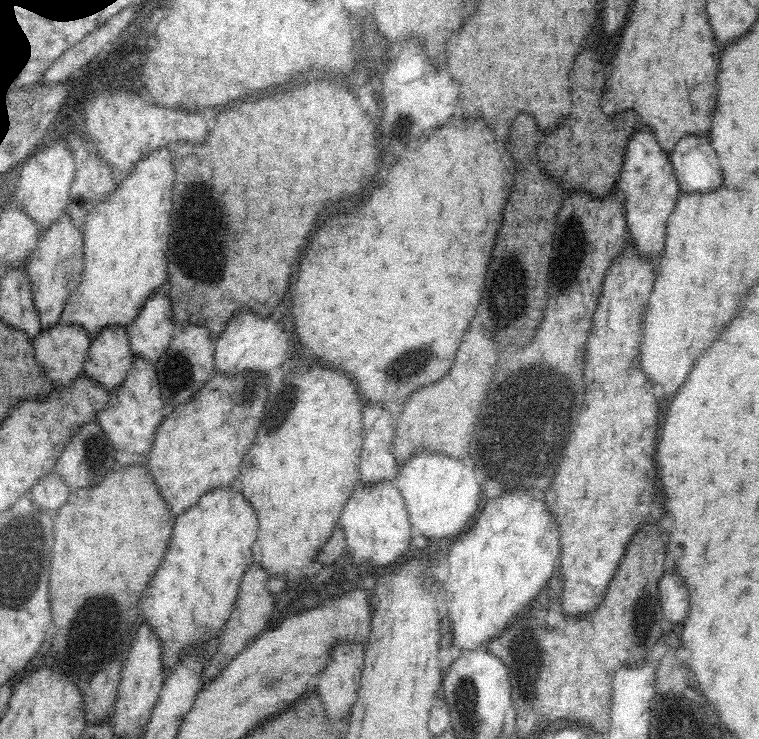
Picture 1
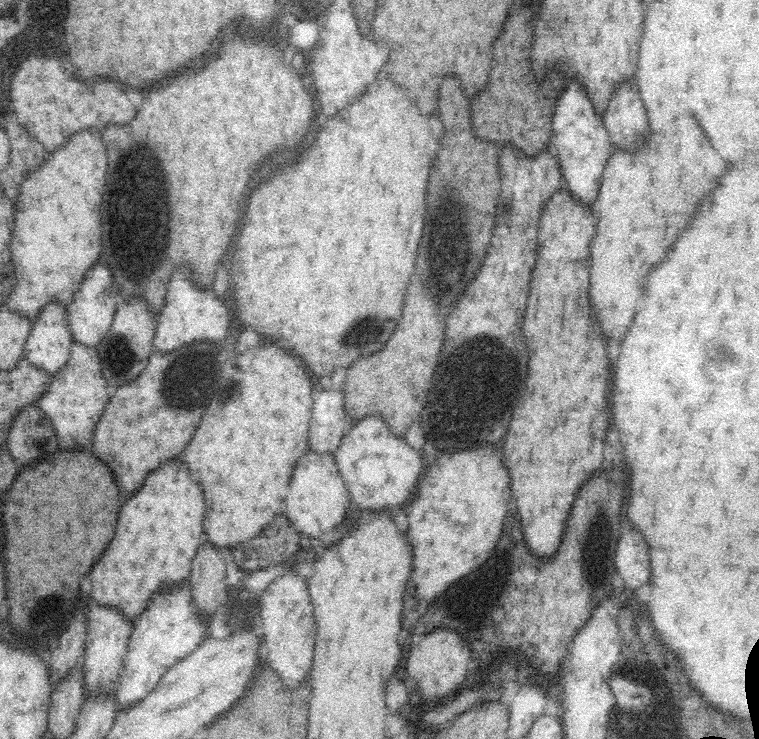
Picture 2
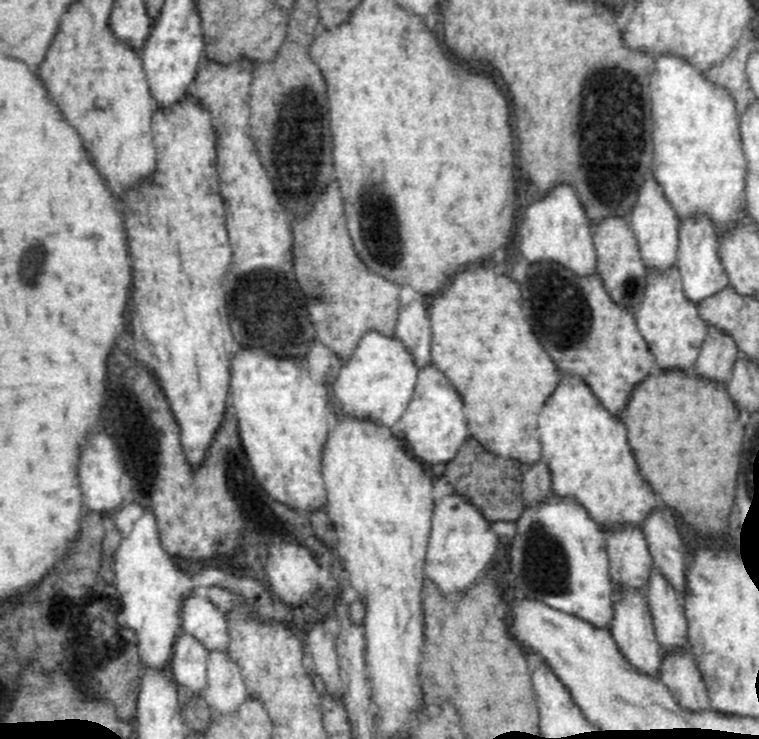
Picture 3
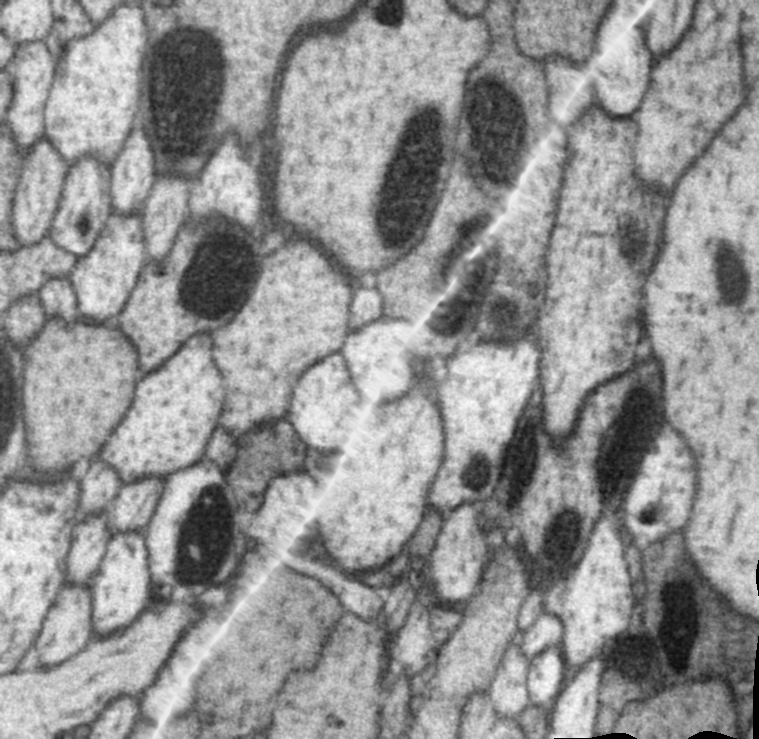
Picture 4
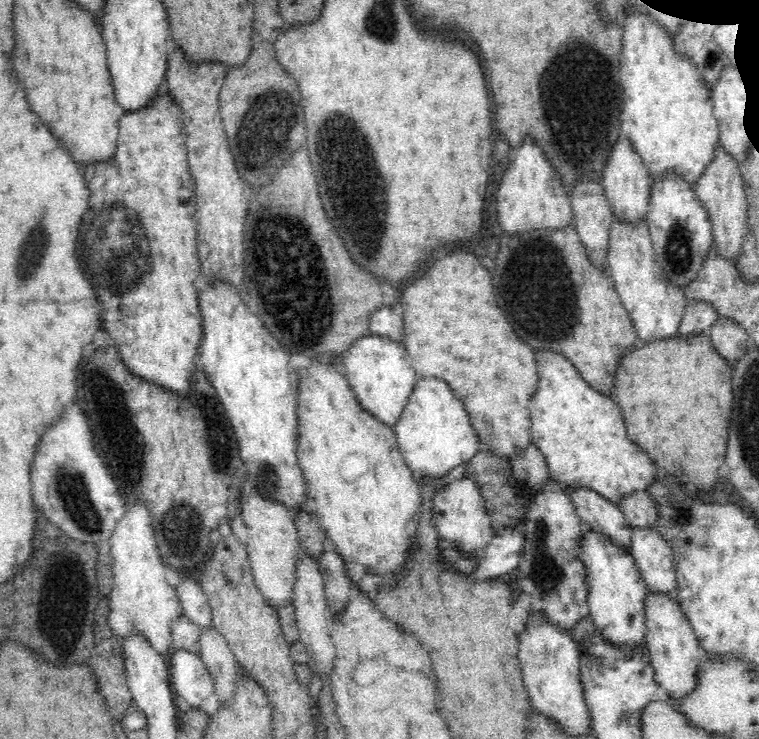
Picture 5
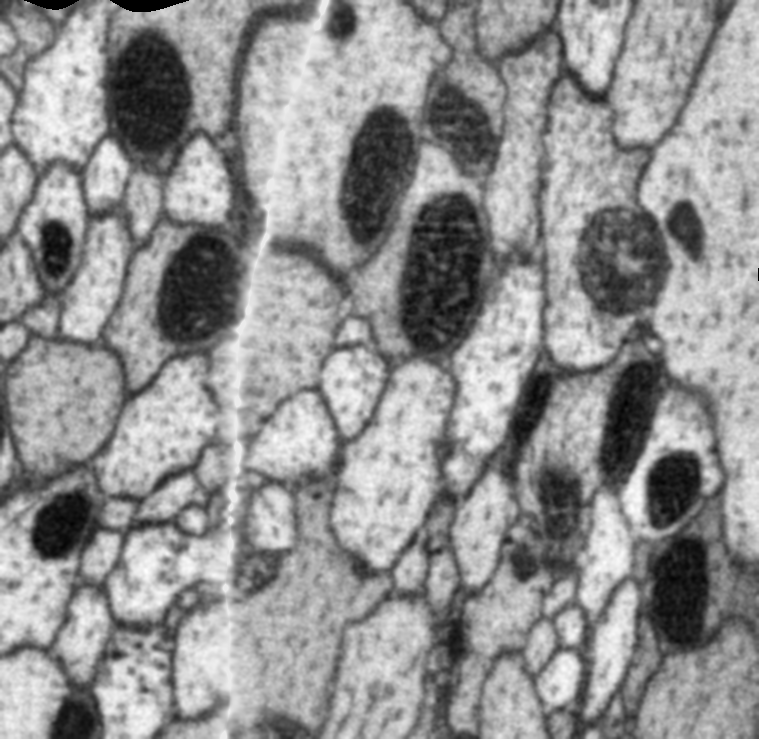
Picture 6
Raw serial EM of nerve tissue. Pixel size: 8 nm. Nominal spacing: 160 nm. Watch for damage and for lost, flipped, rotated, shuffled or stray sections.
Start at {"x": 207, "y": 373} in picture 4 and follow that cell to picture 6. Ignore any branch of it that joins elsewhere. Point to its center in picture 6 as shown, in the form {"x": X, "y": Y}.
{"x": 160, "y": 429}

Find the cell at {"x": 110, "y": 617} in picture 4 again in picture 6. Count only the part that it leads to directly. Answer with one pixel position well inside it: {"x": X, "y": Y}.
{"x": 159, "y": 561}

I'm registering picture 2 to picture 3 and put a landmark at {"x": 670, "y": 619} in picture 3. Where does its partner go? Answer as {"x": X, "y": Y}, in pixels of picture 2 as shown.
{"x": 71, "y": 671}

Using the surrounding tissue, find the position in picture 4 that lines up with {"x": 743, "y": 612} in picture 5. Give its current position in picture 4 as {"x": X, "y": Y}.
{"x": 6, "y": 563}

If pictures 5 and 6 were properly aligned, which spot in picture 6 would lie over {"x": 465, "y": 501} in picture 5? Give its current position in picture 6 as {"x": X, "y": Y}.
{"x": 275, "y": 529}

